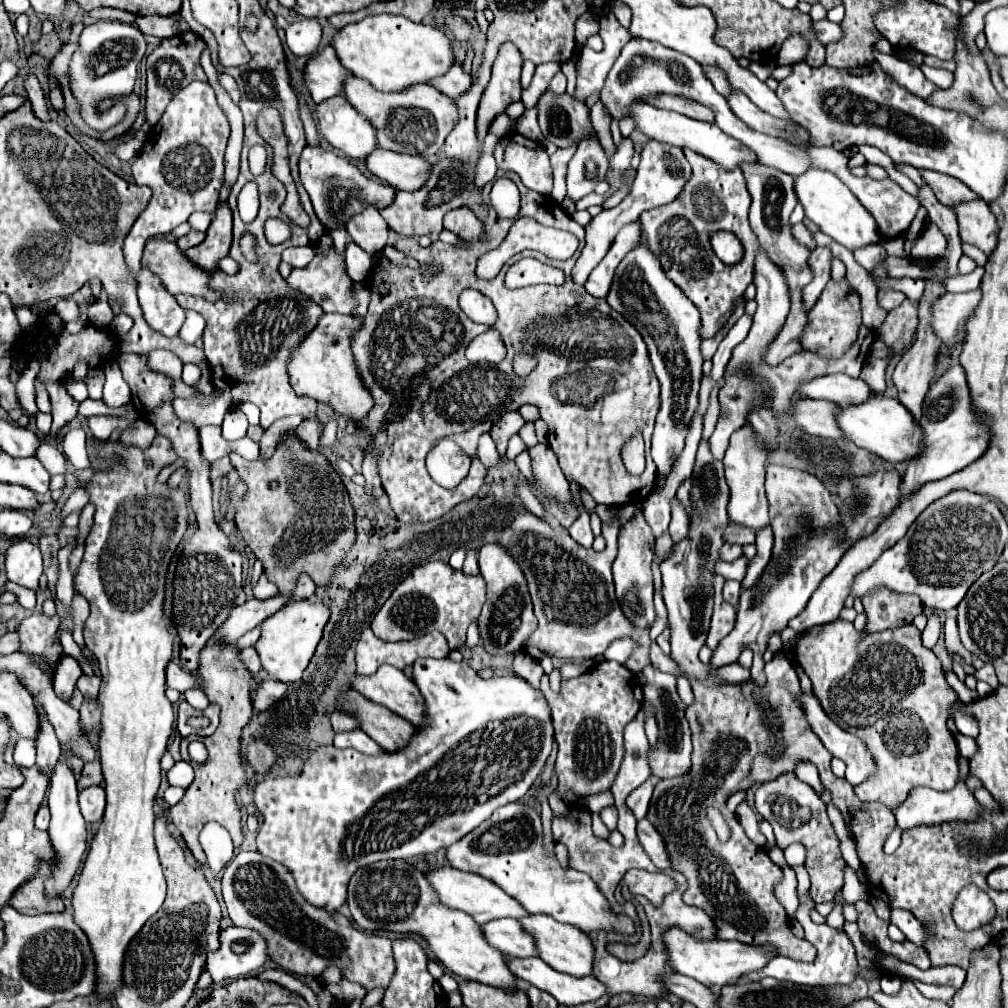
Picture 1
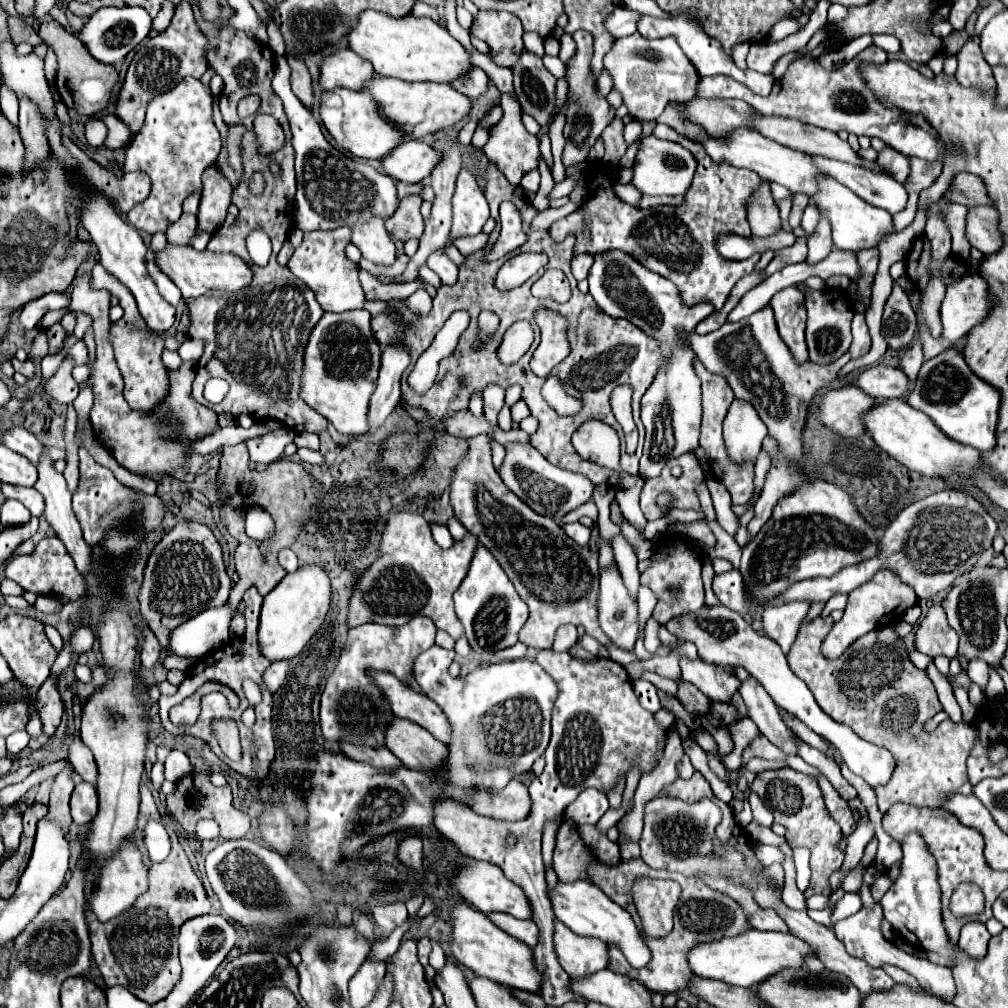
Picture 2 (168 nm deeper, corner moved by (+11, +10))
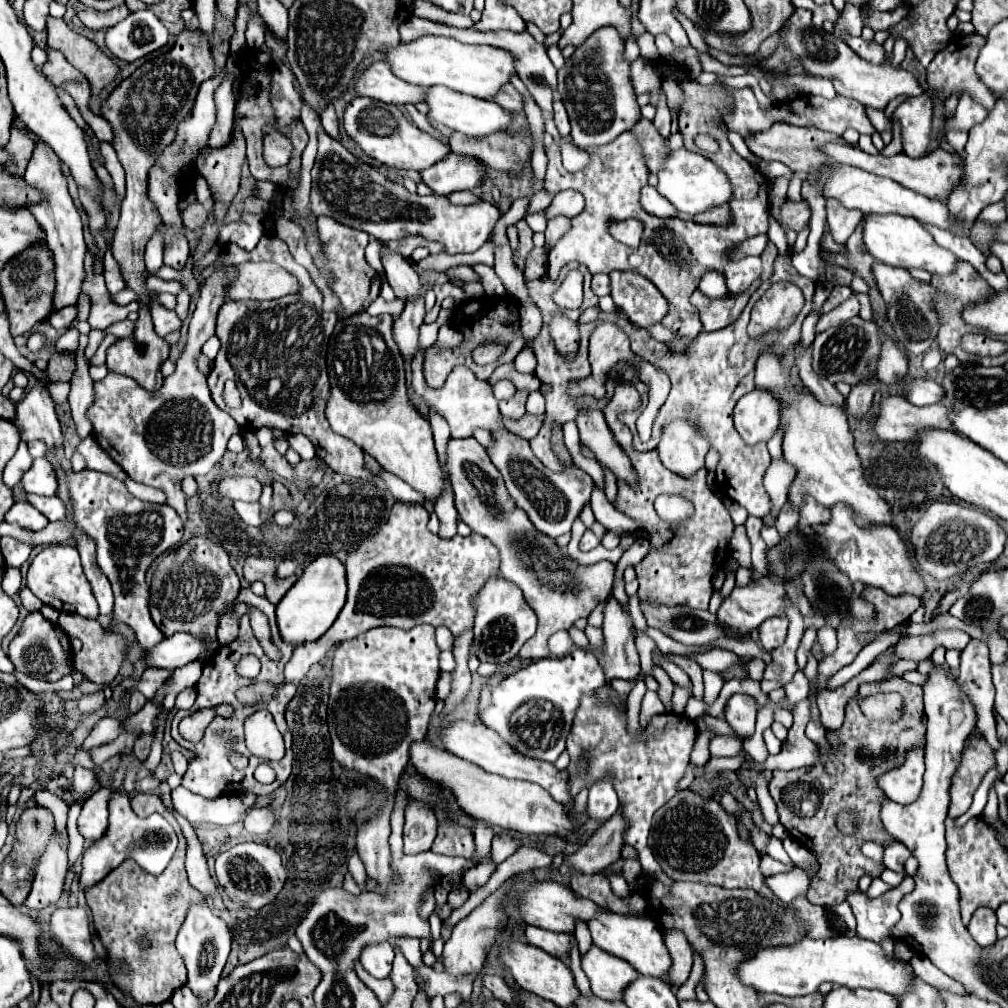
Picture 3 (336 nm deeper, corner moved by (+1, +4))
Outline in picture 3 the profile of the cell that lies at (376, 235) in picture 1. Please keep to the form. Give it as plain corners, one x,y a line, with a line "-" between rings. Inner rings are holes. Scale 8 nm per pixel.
386,244
382,250
382,266
386,272
388,284
392,286
398,298
408,298
408,296
418,294
418,286
420,286
418,272
402,254
390,250

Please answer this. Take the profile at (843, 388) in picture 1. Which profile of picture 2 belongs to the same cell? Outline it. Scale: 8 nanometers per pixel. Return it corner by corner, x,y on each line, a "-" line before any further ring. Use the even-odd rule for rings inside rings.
872,366
858,374
856,386
878,400
888,400
906,396
910,392
912,382
908,382
908,378
904,376
904,372
900,372
900,368

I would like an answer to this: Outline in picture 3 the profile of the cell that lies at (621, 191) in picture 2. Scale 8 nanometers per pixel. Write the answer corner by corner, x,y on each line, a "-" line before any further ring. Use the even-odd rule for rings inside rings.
644,186
640,192
640,204
646,212
660,216
660,218
670,218
676,216
676,208
670,206
670,202
666,202
666,198
662,198
654,186

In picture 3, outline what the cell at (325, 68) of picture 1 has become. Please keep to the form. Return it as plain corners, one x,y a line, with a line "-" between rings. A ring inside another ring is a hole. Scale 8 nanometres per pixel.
374,62
358,76
354,90
358,96
368,96
368,98
380,100
380,102
418,104
422,100
424,88
396,78
390,72
390,66
386,66
386,62

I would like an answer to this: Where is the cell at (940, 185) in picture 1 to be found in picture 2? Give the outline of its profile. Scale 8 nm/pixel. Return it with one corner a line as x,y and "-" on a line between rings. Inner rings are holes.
966,172
954,176
944,196
950,202
958,202
964,206
992,206
992,200
988,200
988,192
980,176
972,176

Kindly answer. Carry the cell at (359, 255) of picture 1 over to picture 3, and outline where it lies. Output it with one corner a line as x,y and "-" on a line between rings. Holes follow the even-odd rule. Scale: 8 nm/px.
372,240
372,242
368,244
368,248
366,248
366,260
368,260
368,264
370,264
376,272
382,272
382,264
380,264
380,246
382,246
382,242

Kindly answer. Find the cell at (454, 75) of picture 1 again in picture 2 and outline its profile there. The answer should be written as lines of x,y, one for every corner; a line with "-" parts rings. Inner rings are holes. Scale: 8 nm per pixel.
472,68
472,72
468,72
464,78
458,78
454,82
450,82
450,84
452,84
452,88
466,94
468,98
480,98
486,92
488,82
490,82
490,78
488,78
488,74
484,70

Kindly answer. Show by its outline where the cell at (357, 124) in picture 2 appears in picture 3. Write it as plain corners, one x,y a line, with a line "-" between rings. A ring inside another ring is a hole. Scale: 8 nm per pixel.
354,98
344,110
344,130
356,142
356,146
388,168
402,170
424,170
450,152
450,146
442,144
428,132
414,126
394,104
384,104
372,98

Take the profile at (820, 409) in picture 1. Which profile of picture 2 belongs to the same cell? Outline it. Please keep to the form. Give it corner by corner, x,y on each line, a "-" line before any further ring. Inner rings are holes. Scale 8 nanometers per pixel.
856,386
830,390
822,398
820,418
836,434
858,438
864,434
864,412
876,406
876,402
876,398
864,396

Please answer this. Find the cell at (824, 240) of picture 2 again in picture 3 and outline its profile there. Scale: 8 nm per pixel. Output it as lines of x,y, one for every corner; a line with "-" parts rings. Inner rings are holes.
828,202
826,210
828,210
828,226
830,226
830,234
834,242
844,244
850,238
850,234
856,230
856,226
860,224
862,212
846,210
840,202

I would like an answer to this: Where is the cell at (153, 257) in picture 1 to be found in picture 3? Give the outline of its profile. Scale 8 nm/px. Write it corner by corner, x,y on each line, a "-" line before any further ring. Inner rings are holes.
244,262
226,288
230,300
274,300
298,290
292,274
274,262

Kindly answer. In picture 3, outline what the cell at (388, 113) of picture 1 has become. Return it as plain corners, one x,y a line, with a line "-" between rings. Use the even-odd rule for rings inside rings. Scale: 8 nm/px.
432,86
426,88
426,100
424,104
428,106
428,118
444,124
456,132
462,132
466,136
488,136
494,134
498,130
506,130
508,122
510,122
510,114
502,108
498,108
498,104
490,102
490,100
482,100
482,98
474,98
468,94
458,94
454,90
446,90
444,86

